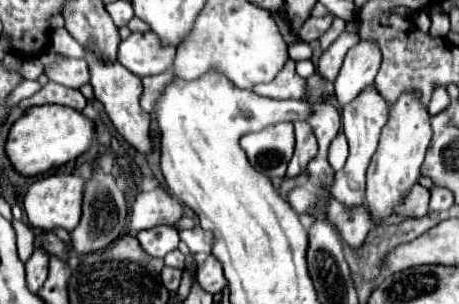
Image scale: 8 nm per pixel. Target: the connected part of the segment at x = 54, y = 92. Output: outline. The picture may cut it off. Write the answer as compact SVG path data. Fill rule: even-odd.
M48 82L34 96L18 102L18 108L26 110L32 106L40 106L40 104L60 104L60 106L70 106L80 112L86 106L86 98L82 96L80 90L72 90L72 88Z

